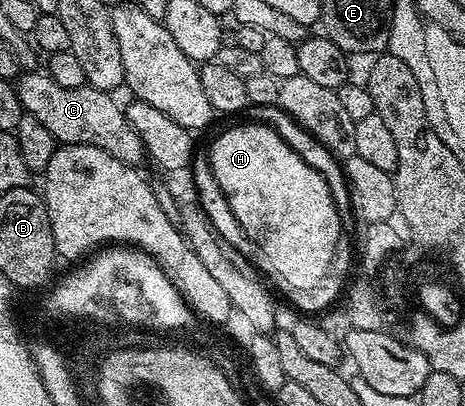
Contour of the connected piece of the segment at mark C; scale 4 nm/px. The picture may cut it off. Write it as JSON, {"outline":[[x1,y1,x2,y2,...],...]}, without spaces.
{"outline":[[45,72,20,73,17,78,17,89,24,111,31,114,33,120,45,124,45,128,53,132,56,143,69,146,96,146,101,148,101,152,109,152,109,156,121,160,126,166,138,167,139,161,144,161,145,151,141,144,141,136,137,136,133,124,129,124,126,109,122,105,118,106,108,91,98,90,89,85,81,88,61,88,61,84,53,84,53,80]]}

